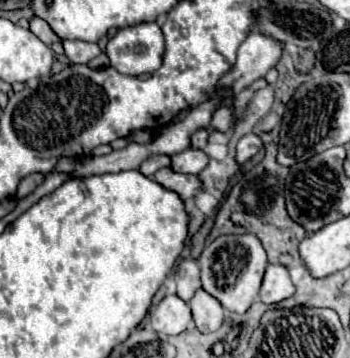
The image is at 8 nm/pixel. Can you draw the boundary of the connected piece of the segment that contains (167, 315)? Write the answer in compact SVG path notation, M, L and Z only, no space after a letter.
M166 295L150 313L150 323L158 333L178 335L192 321L190 307L178 295Z

